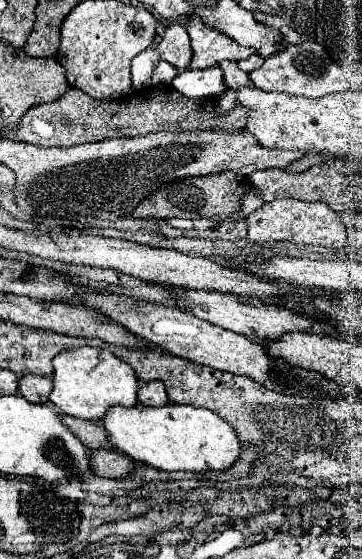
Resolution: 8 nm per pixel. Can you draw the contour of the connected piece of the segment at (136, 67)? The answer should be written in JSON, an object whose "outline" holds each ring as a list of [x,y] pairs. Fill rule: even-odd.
{"outline":[[[148,48],[134,58],[130,74],[132,74],[132,86],[136,90],[142,90],[142,88],[150,86],[150,74],[152,74],[152,68],[158,60],[160,60],[160,56],[154,48]]]}

